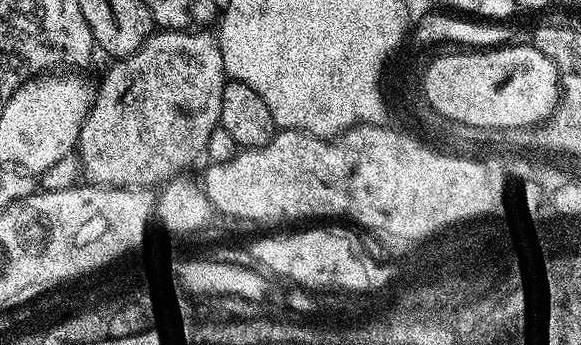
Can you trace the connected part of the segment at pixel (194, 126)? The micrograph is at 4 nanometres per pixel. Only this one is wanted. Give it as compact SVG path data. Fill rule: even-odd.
M155 30L147 40L131 56L116 59L115 64L103 76L103 81L97 84L91 108L87 111L85 122L79 131L79 143L77 155L82 175L92 184L98 184L101 188L151 188L162 185L164 182L178 177L203 151L211 140L211 134L220 127L221 118L221 94L224 84L228 83L229 77L225 70L225 62L221 58L221 46L214 35L207 30Z

